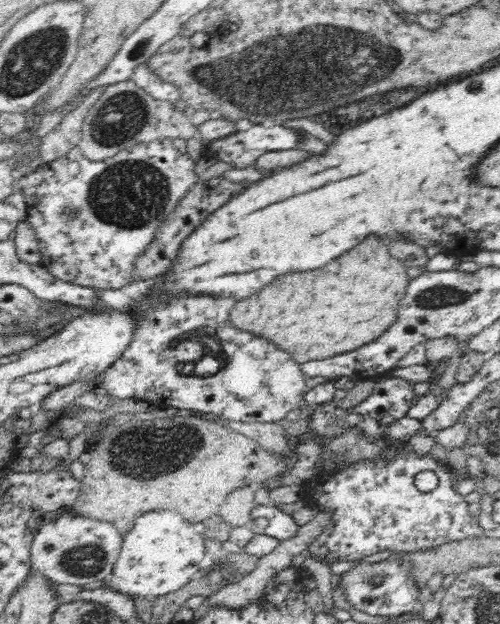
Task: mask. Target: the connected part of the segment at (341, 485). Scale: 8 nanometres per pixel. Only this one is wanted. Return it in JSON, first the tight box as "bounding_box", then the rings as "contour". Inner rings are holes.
{"bounding_box":[302,442,483,566],"contour":[[[395,442],[393,447],[397,447],[399,451],[393,460],[384,460],[379,454],[373,460],[361,460],[337,472],[323,469],[316,479],[313,478],[302,486],[302,502],[311,505],[317,513],[331,511],[321,534],[307,548],[313,558],[330,566],[340,560],[360,560],[382,550],[389,549],[395,554],[423,551],[445,544],[447,541],[461,541],[468,536],[483,535],[478,519],[471,518],[469,514],[469,503],[464,499],[465,496],[453,489],[455,477],[447,470],[447,466],[432,459],[429,454],[414,452],[414,449],[405,442]],[[425,470],[435,472],[439,479],[437,487],[431,492],[421,492],[414,484],[417,474]]]}

